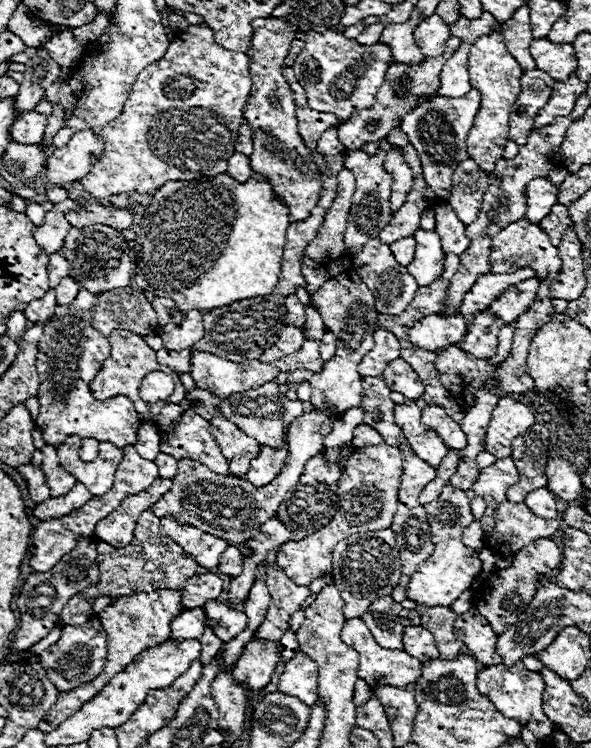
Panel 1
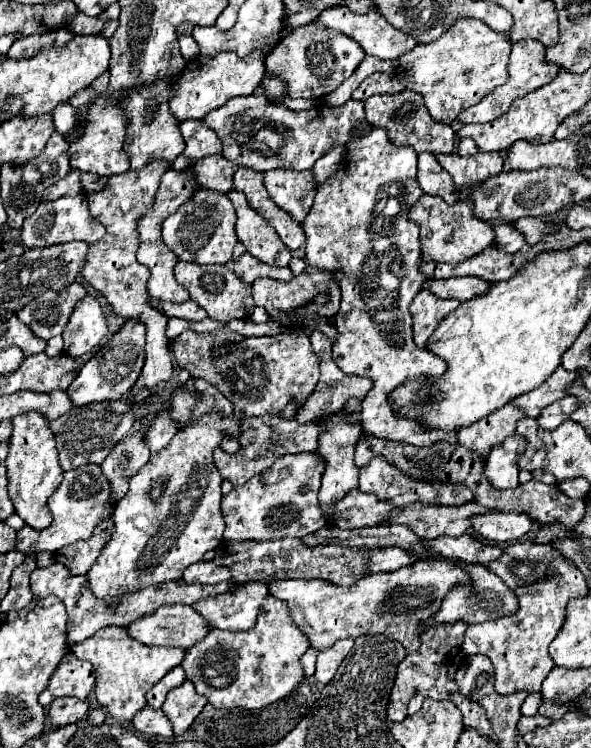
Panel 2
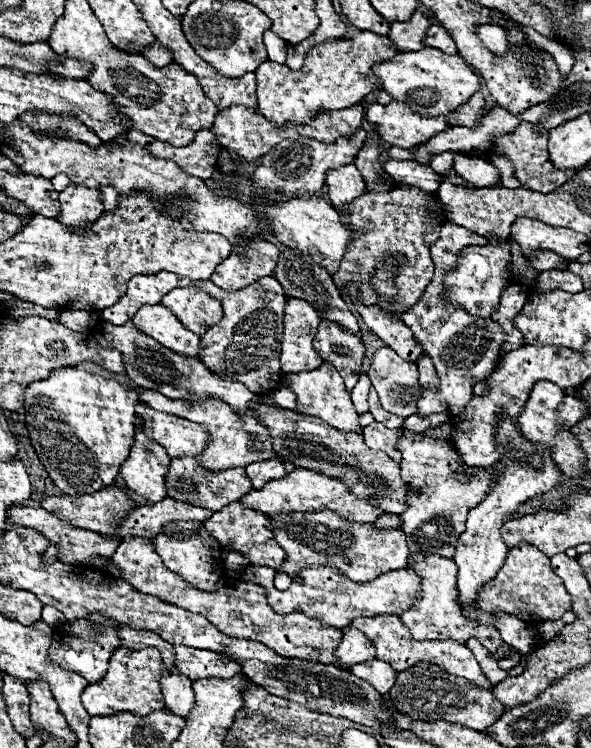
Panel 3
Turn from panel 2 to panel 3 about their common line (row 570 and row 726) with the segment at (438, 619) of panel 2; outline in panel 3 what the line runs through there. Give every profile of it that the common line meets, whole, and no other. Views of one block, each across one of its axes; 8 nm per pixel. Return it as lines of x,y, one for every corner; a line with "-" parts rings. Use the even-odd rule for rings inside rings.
418,662
404,672
398,672
398,680
388,692
388,698
394,700
394,708
414,720
450,720
478,732
488,732
504,710
492,690
478,688
476,684
470,684
470,680
458,680
458,676
426,662

